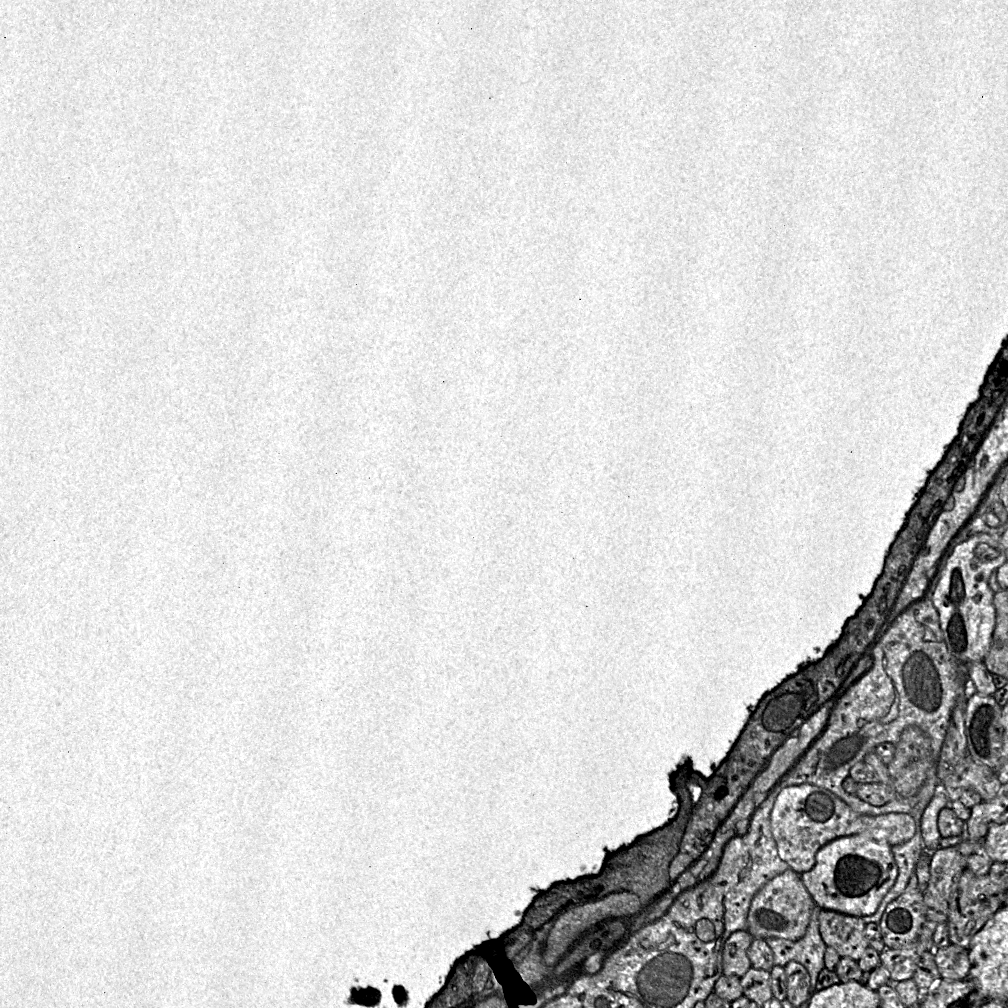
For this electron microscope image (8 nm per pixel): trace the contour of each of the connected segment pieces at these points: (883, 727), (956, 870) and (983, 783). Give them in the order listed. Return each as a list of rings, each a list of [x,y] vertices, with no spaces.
[[[934,590],[932,593],[927,591],[921,599],[908,606],[883,633],[875,649],[873,667],[838,697],[823,732],[778,782],[781,790],[771,811],[771,830],[781,859],[798,874],[809,871],[815,864],[820,848],[836,838],[869,832],[880,835],[894,846],[910,840],[915,834],[915,821],[910,814],[861,814],[842,800],[842,794],[846,794],[843,781],[850,775],[853,765],[863,761],[877,745],[884,742],[895,744],[903,730],[909,726],[916,726],[928,735],[933,764],[937,764],[951,712],[958,698],[977,693],[970,687],[967,666],[956,660],[948,650],[940,627],[940,618],[932,602],[933,593]]]
[[[963,839],[958,845],[940,848],[932,852],[930,863],[930,879],[924,892],[924,904],[926,907],[926,920],[922,925],[919,937],[912,943],[916,944],[916,955],[934,950],[933,935],[939,923],[947,922],[948,906],[951,894],[963,871],[966,869],[968,858],[977,852],[982,852],[982,841]]]
[[[968,755],[960,761],[953,773],[947,775],[941,787],[970,789],[977,792],[983,801],[993,799],[1002,784],[989,767],[974,761]]]

